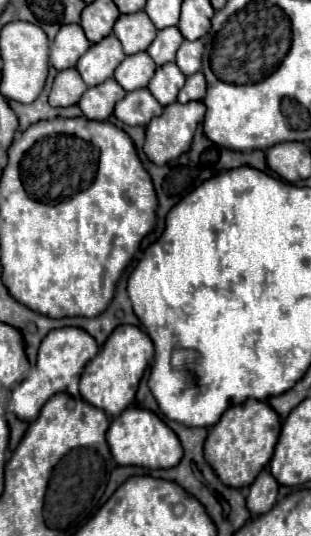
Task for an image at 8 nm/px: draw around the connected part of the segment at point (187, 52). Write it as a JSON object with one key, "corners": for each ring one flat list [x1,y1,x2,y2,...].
{"corners":[[185,39,177,51,175,63,185,75,191,75,201,71,201,55,203,55,203,43,199,39,197,41]]}

